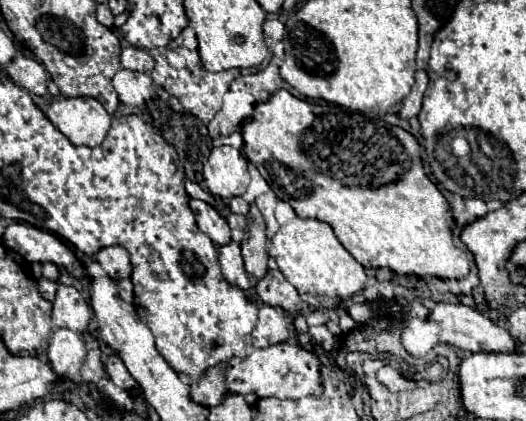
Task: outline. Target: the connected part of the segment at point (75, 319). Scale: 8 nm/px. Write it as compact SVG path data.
M58 286L52 302L52 324L56 328L70 328L82 334L92 318L92 308L74 286Z

